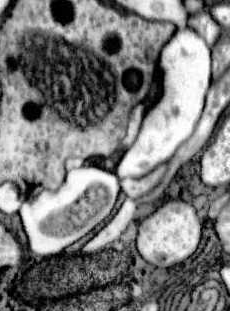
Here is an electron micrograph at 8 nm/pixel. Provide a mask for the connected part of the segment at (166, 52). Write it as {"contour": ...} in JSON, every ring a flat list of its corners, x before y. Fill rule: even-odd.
{"contour":[[191,27,177,29,161,51,158,70,161,71,161,97,145,113,135,143,123,153,121,161,117,163,115,173,119,179,145,177,161,163,167,163,175,155,179,145,183,145,193,135,211,83,211,49]]}

